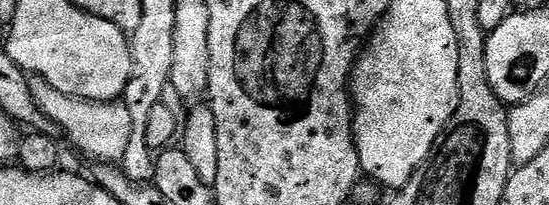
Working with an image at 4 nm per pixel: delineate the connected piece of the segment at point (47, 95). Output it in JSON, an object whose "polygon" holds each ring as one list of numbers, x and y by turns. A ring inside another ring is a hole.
{"polygon":[[38,77,30,80,31,92,37,101,40,111,44,115,48,115,64,136,71,138,71,143,79,151,84,151,91,158,91,161,100,163,118,164,126,157,127,150,131,144,131,114,129,109,122,102,114,103,90,103,88,99,74,99,65,93,61,93,57,89,53,89,53,85,49,85,49,81]]}

